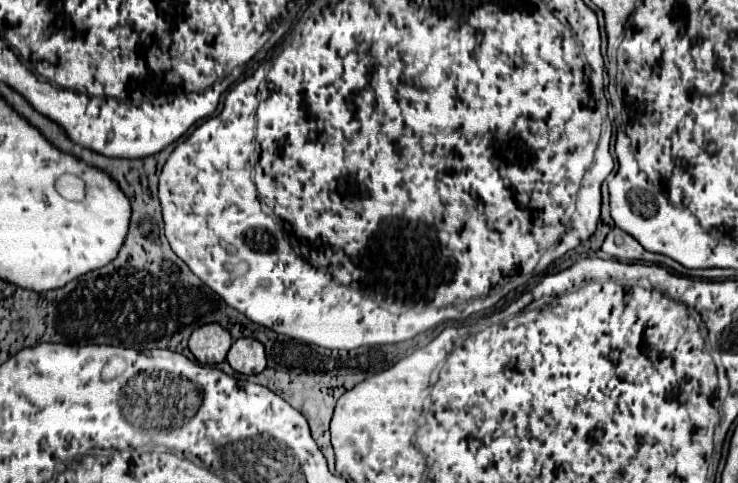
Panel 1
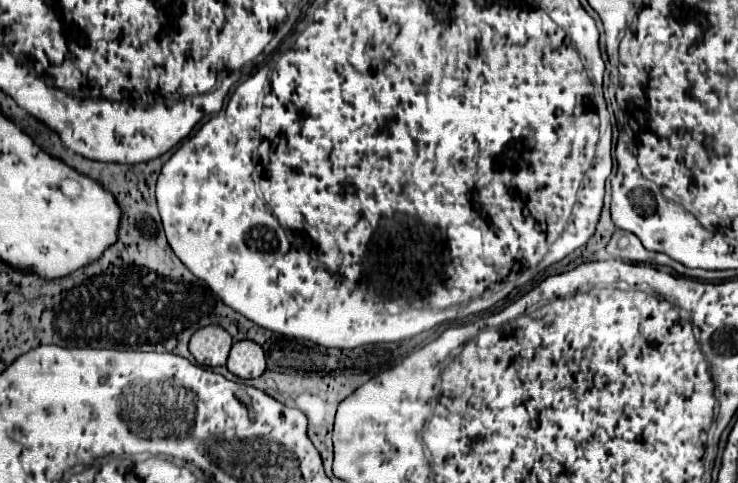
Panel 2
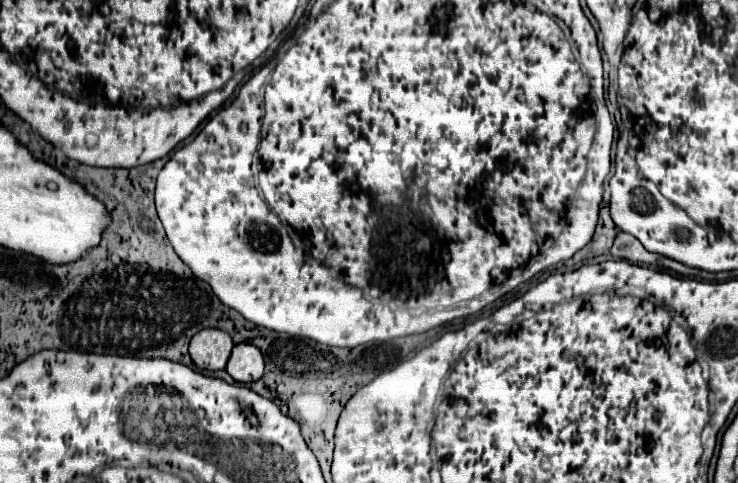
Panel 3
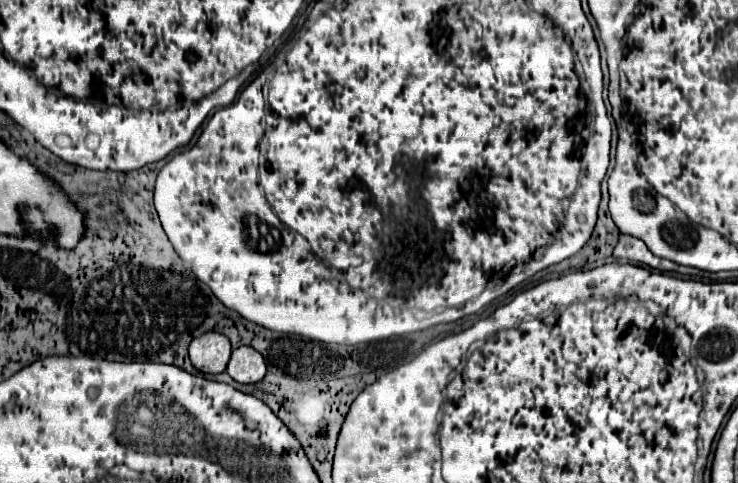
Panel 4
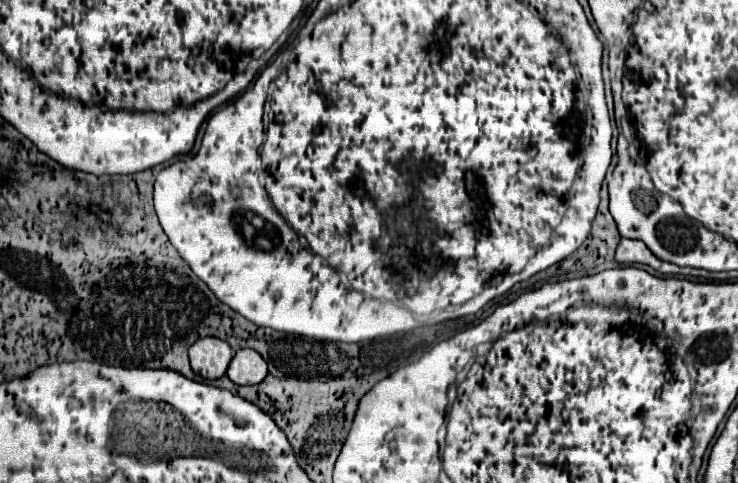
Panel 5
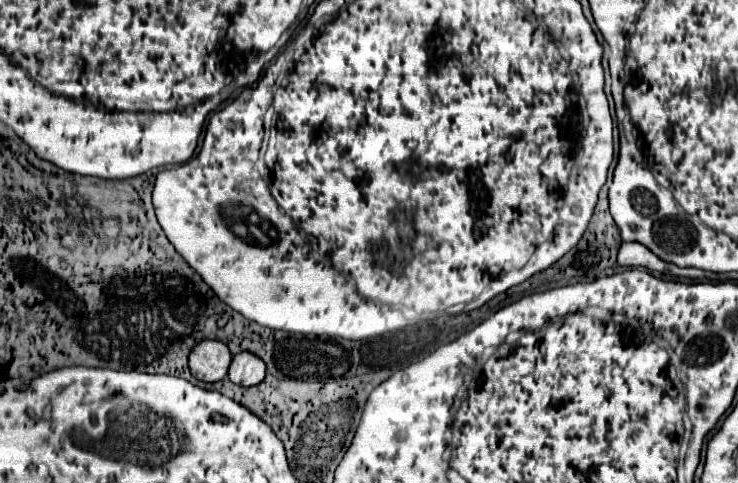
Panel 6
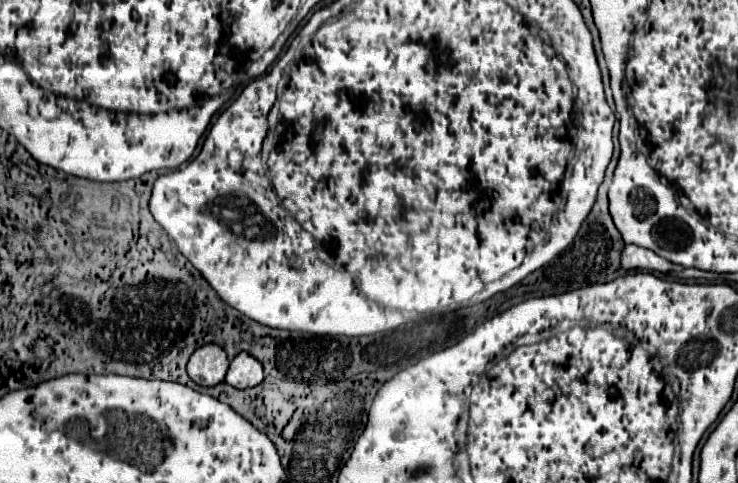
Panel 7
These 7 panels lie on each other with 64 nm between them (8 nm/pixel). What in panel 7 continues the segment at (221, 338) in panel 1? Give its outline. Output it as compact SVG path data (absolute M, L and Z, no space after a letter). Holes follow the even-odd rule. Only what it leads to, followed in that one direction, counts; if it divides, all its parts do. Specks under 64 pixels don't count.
M204 344L188 360L188 376L200 386L222 384L228 372L228 356L216 344Z

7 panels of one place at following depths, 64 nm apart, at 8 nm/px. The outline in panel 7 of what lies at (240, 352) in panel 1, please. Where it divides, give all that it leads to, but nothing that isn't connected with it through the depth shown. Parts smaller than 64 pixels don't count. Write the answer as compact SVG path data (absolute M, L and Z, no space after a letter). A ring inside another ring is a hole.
M246 352L238 354L232 362L230 362L230 370L226 374L226 382L238 390L246 390L246 388L254 388L262 382L262 364L254 358L248 356Z

